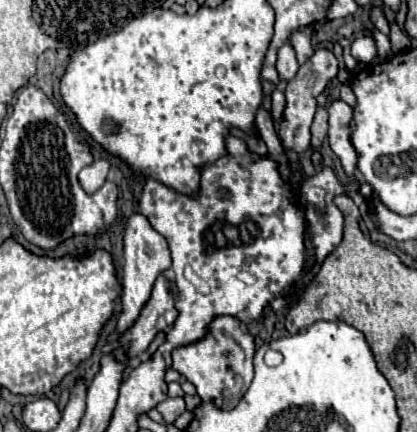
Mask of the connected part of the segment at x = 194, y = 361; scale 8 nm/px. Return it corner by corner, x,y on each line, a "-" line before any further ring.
218,316
210,324
204,340
190,346
176,348
172,354
172,368
186,376
194,386
202,402
212,402
218,408
232,410
248,390
252,382
252,358
254,358
254,338
244,332
240,322
230,316

